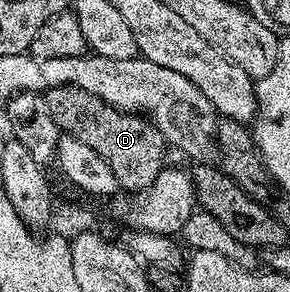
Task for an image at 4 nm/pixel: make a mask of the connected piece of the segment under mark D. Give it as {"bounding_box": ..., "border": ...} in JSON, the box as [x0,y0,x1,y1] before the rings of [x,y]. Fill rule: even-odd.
{"bounding_box":[44,86,168,194],"border":[[[76,86],[51,88],[44,99],[59,129],[65,135],[84,142],[84,146],[92,146],[92,150],[96,150],[96,154],[118,179],[119,189],[127,188],[127,193],[133,194],[156,182],[156,174],[160,174],[164,166],[165,160],[162,159],[166,156],[168,145],[160,130],[156,130],[156,126],[146,117],[116,110],[108,106],[108,102],[96,98],[96,94],[88,94],[88,90]]]}

